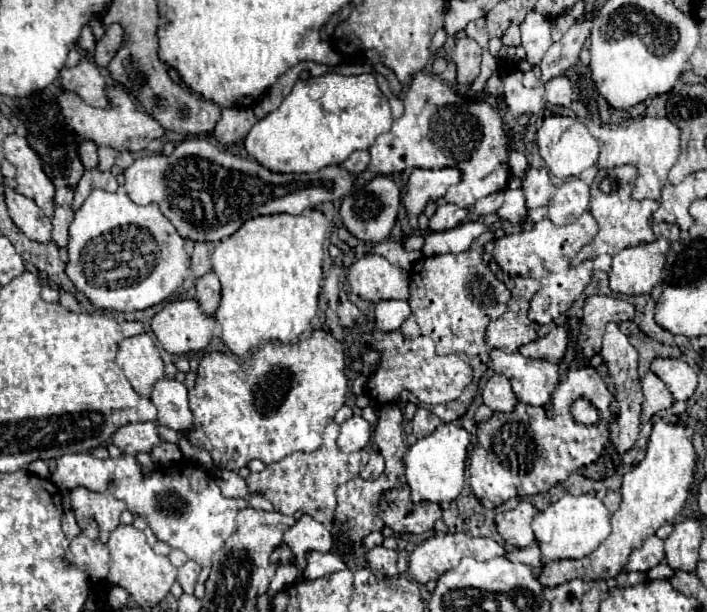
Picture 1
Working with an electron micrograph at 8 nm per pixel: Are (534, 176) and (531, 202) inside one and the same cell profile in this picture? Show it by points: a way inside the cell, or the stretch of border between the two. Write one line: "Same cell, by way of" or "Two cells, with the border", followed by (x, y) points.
Same cell, by way of (530, 189)

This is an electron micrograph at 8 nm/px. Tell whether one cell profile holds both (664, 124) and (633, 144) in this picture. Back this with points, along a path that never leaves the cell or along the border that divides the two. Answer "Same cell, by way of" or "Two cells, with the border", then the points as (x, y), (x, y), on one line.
Same cell, by way of (635, 144)

